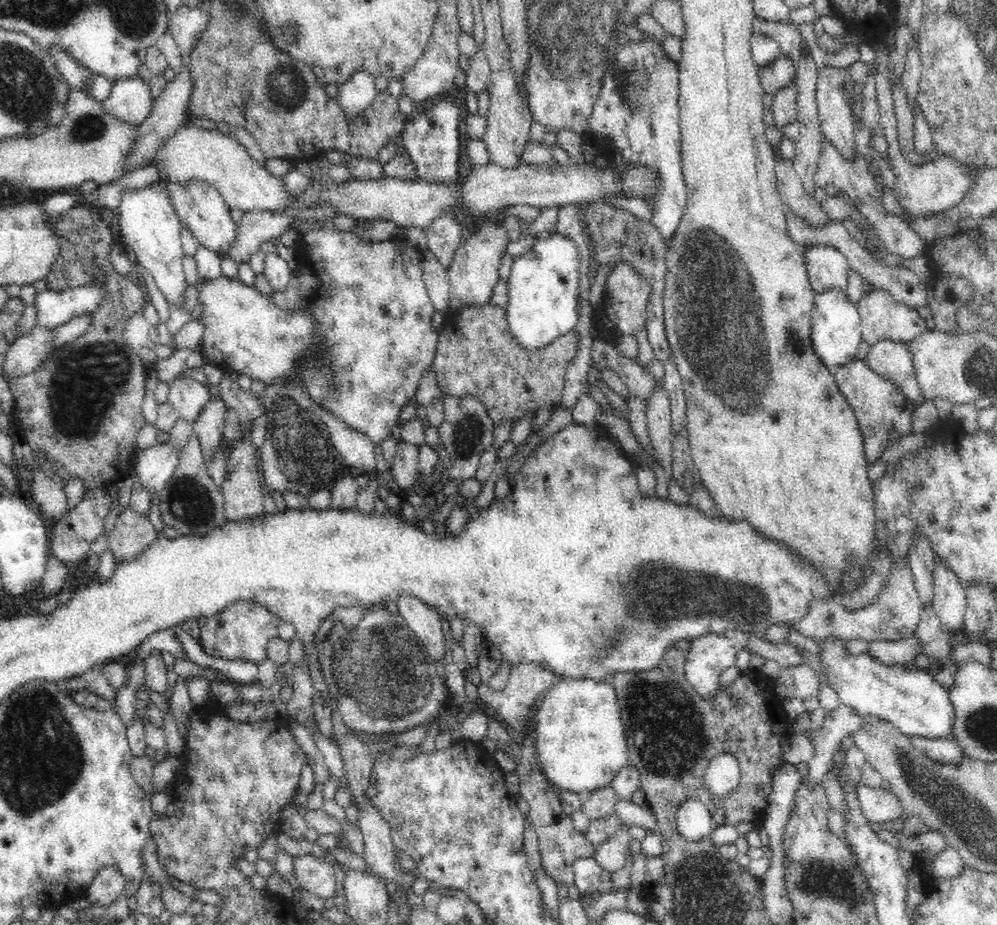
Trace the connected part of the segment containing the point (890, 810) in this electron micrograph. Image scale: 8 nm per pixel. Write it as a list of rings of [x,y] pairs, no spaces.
[[[862,782],[856,786],[858,808],[870,824],[883,824],[892,820],[903,819],[903,806],[900,799],[890,790],[881,787],[870,788]]]

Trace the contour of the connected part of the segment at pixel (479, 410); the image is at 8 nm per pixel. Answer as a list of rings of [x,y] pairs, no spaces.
[[[444,395],[444,422],[439,427],[437,454],[443,463],[442,478],[475,478],[482,454],[492,447],[497,424],[490,417],[489,407],[474,395]]]

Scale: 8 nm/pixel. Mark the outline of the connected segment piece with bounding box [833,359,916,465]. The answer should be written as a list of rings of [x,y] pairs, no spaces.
[[[850,360],[834,370],[834,377],[842,395],[852,407],[862,431],[869,465],[878,462],[889,442],[889,435],[896,431],[902,436],[912,433],[911,421],[915,405],[911,404],[899,389],[887,378],[876,374],[864,360]]]

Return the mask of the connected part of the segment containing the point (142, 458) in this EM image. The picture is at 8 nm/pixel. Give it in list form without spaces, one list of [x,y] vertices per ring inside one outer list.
[[[164,443],[150,446],[136,453],[136,475],[144,488],[151,493],[158,493],[166,483],[178,472],[180,456],[184,447],[174,447],[174,444]]]

